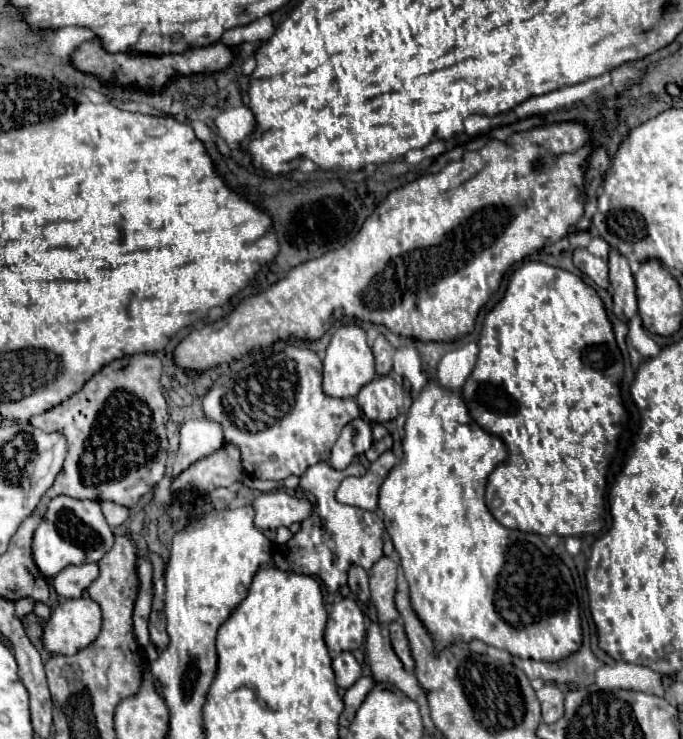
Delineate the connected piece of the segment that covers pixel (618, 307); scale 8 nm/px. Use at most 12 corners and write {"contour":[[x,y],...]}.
{"contour":[[609,249],[613,313],[637,313],[635,279],[627,259]]}

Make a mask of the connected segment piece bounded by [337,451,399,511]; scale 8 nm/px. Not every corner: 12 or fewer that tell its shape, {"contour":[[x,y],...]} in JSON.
{"contour":[[385,451],[363,477],[347,477],[337,501],[377,509],[379,487],[397,465]]}

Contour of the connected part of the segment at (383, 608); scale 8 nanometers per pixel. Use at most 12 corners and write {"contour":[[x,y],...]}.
{"contour":[[381,557],[369,571],[379,623],[399,621],[397,563]]}

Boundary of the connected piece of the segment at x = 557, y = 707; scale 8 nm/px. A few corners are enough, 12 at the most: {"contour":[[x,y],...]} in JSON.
{"contour":[[553,683],[537,691],[543,721],[555,723],[565,713],[565,695]]}

